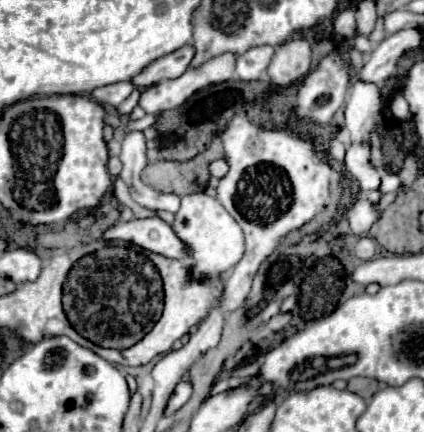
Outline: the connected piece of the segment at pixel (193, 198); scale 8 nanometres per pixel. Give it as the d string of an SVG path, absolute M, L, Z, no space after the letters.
M206 192L188 194L188 196L182 198L182 204L180 204L180 210L176 212L172 228L178 234L178 238L190 248L190 258L194 260L192 274L196 278L204 278L204 276L212 278L212 276L226 274L244 256L242 228L222 208L222 204L214 196L210 196Z

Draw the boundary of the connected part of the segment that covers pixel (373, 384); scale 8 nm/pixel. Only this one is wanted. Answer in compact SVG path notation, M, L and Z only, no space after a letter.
M352 378L348 382L348 390L362 396L364 400L370 400L374 396L374 392L378 390L378 382L372 378Z

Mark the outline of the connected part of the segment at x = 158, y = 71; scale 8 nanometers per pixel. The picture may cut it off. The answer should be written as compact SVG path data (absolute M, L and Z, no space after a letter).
M186 44L186 46L178 48L176 52L154 60L138 76L132 78L132 84L136 88L150 88L150 86L154 86L154 84L158 84L162 80L178 78L188 70L192 58L194 58L194 46Z

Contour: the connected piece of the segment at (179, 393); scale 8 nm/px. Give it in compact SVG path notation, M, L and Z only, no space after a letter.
M180 382L180 384L174 388L174 394L172 394L172 398L168 400L168 404L166 404L164 416L172 416L172 414L190 398L190 394L192 394L192 386L190 386L188 382Z

